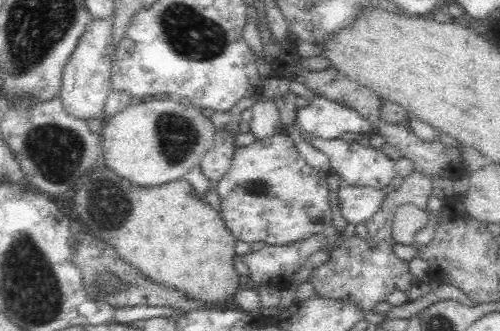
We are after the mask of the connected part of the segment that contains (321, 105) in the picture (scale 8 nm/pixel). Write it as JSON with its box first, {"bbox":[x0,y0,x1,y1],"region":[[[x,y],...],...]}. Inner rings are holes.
{"bbox":[285,97,373,171],"region":[[[313,97],[311,103],[303,109],[297,111],[297,121],[295,121],[297,127],[291,127],[287,129],[285,133],[295,141],[295,147],[299,149],[299,153],[303,155],[303,159],[307,159],[307,163],[315,169],[321,169],[321,171],[329,171],[331,169],[331,163],[329,159],[325,157],[323,151],[319,151],[317,147],[311,145],[313,139],[341,139],[345,133],[353,133],[353,135],[373,135],[373,125],[363,119],[355,109],[351,107],[343,107],[341,103],[335,103],[335,101],[329,101],[329,99],[323,99],[323,97]]]}

